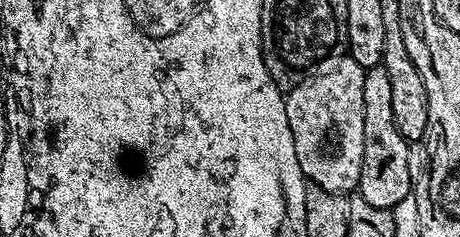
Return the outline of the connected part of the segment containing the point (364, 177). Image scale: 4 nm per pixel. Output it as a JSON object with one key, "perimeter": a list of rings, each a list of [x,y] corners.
{"perimeter":[[[383,64],[364,71],[362,83],[362,131],[364,132],[364,150],[362,151],[362,169],[358,196],[366,199],[373,207],[392,209],[402,199],[413,196],[412,181],[408,158],[409,142],[398,131],[394,123],[394,107],[390,103],[390,75]]]}

